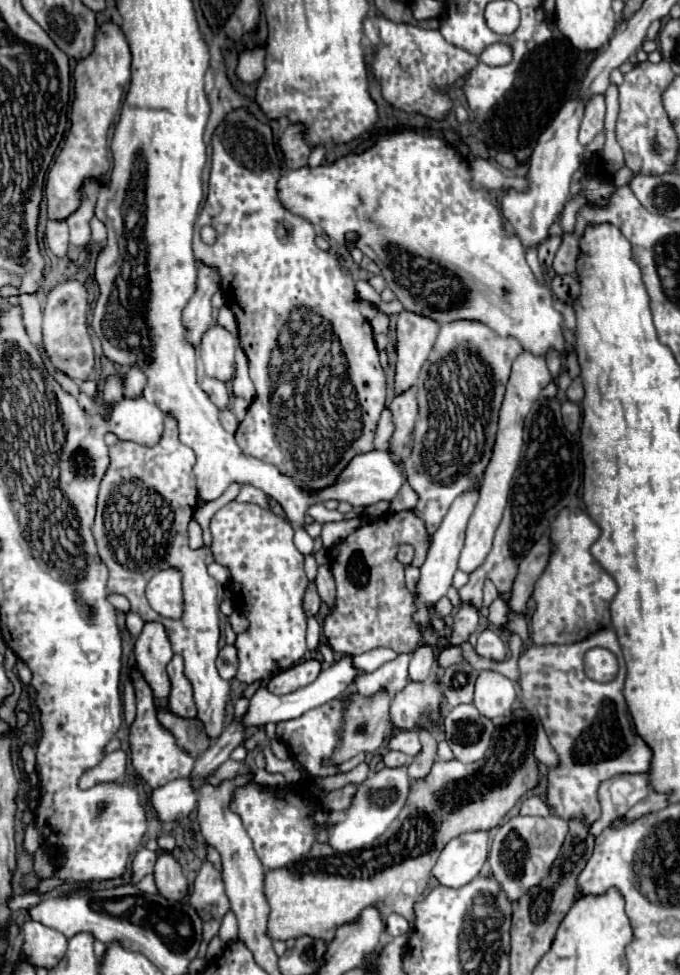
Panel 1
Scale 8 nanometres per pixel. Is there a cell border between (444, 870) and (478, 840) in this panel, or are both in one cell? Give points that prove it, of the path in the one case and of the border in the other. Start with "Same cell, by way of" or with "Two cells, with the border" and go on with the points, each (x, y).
Same cell, by way of (459, 856)

